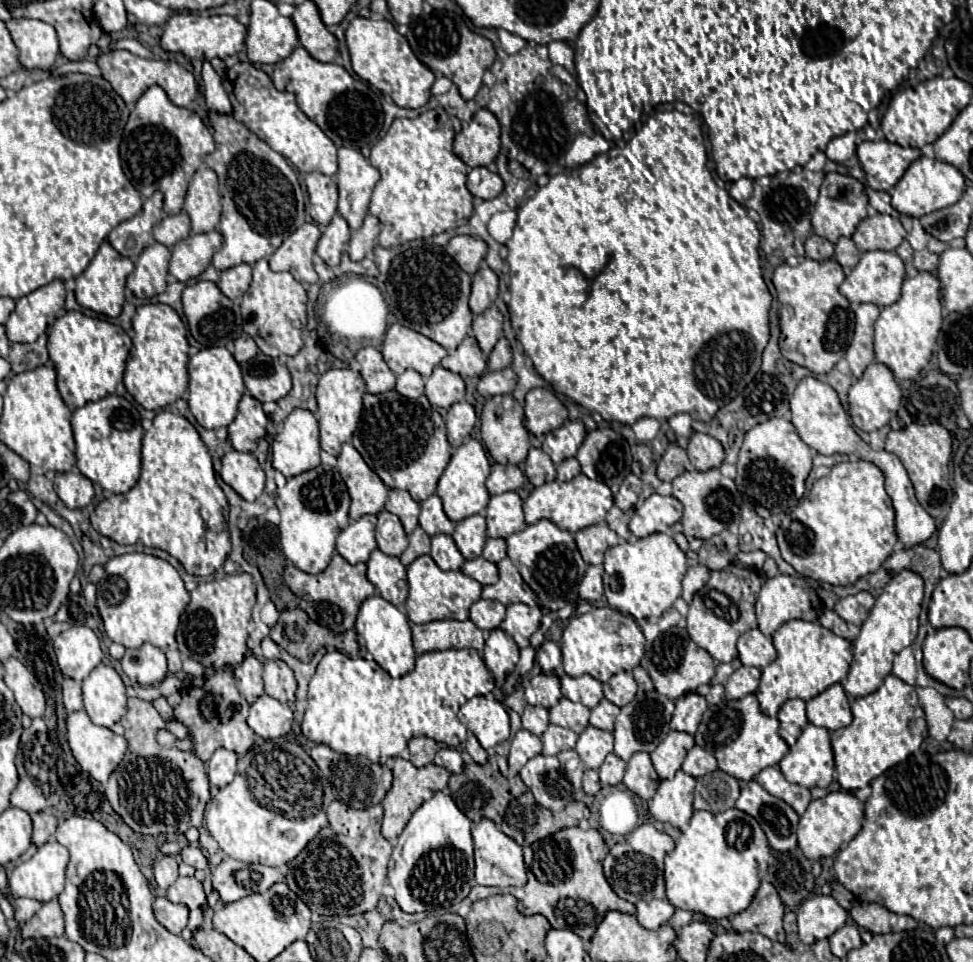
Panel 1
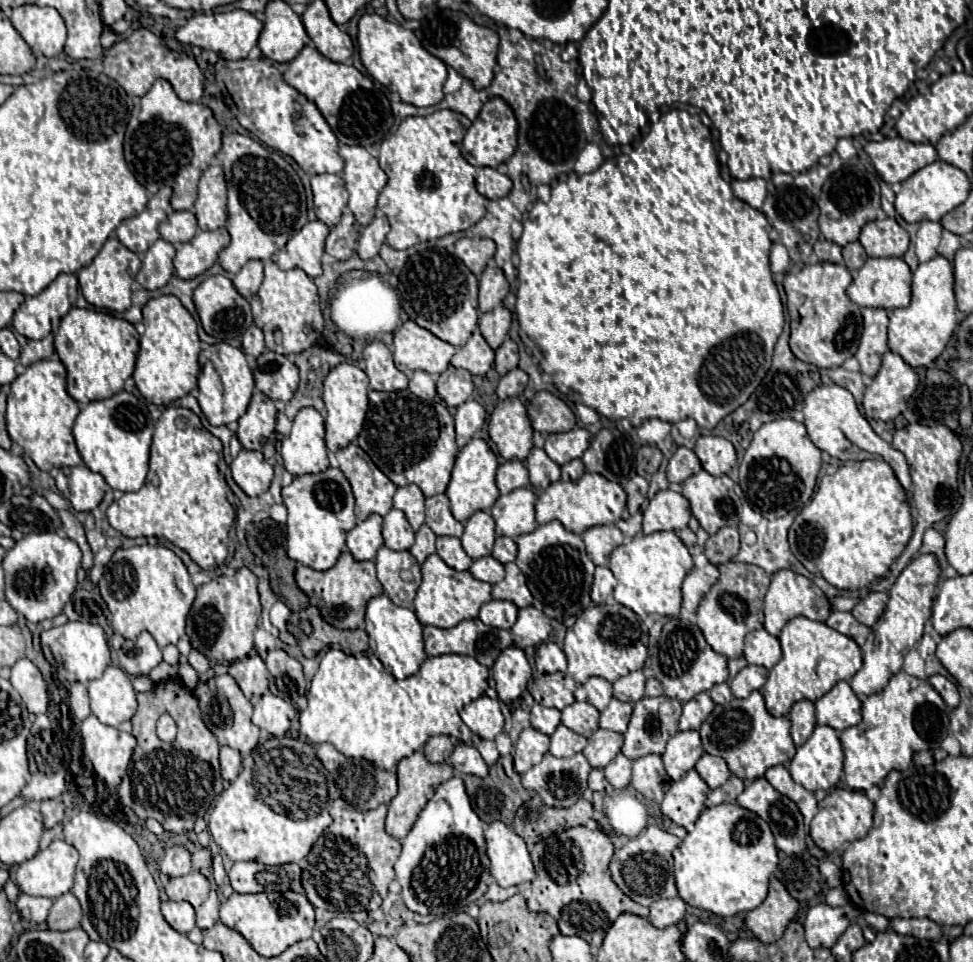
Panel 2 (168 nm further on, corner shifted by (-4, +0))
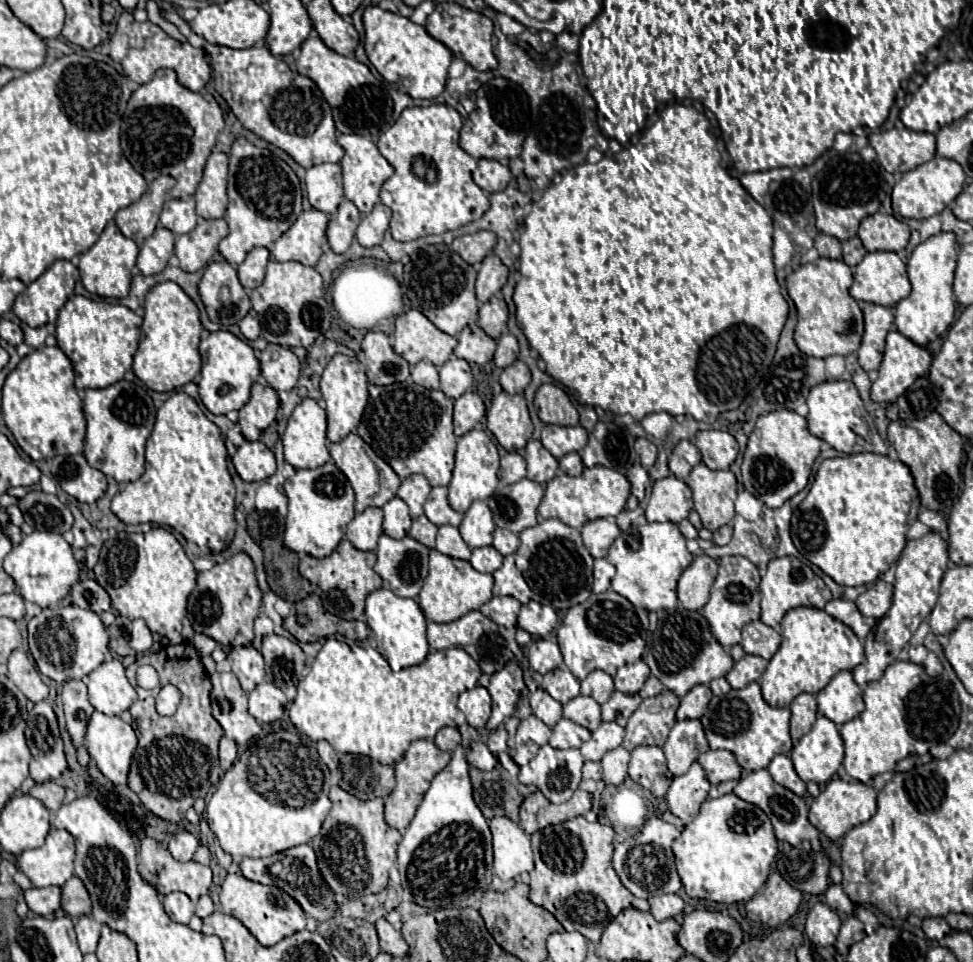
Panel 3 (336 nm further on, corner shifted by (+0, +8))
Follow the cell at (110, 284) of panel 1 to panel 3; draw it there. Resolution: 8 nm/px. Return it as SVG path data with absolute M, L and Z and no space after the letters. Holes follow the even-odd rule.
M110 221L106 225L106 229L102 231L100 239L86 251L80 255L80 263L78 263L78 271L80 271L80 279L82 285L86 287L88 293L92 295L100 295L100 297L110 297L110 299L124 299L130 291L130 281L132 281L132 269L136 265L136 257L138 257L138 247L132 239L124 237L120 233L120 229L116 227L114 221Z

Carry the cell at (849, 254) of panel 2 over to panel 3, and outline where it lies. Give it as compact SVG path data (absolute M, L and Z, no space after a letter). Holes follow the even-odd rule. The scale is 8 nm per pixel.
M850 237L850 239L842 241L842 253L844 253L844 257L842 257L844 263L854 267L864 259L866 249L864 249L864 245L862 245L862 241L858 237Z

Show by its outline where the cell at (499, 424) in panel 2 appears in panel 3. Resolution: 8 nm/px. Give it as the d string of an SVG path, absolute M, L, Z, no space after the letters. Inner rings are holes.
M498 393L486 413L488 429L506 451L520 451L532 437L532 421L522 395Z

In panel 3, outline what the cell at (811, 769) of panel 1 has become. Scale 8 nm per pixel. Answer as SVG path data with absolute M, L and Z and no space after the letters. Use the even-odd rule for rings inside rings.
M818 717L812 729L792 749L794 769L806 783L830 781L842 765L842 759L842 737L838 733L838 727L826 717Z

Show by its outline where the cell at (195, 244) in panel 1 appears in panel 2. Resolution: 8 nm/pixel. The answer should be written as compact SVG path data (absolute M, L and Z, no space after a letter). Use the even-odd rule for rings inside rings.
M224 227L214 229L214 231L198 231L198 235L182 243L178 247L178 253L174 257L174 267L178 277L182 279L194 279L208 271L216 259L218 253L230 243L230 235Z

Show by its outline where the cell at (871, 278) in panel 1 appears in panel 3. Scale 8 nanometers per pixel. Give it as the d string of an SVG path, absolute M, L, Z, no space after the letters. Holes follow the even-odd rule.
M892 251L868 253L854 271L850 295L856 301L868 301L892 307L910 295L906 265Z

